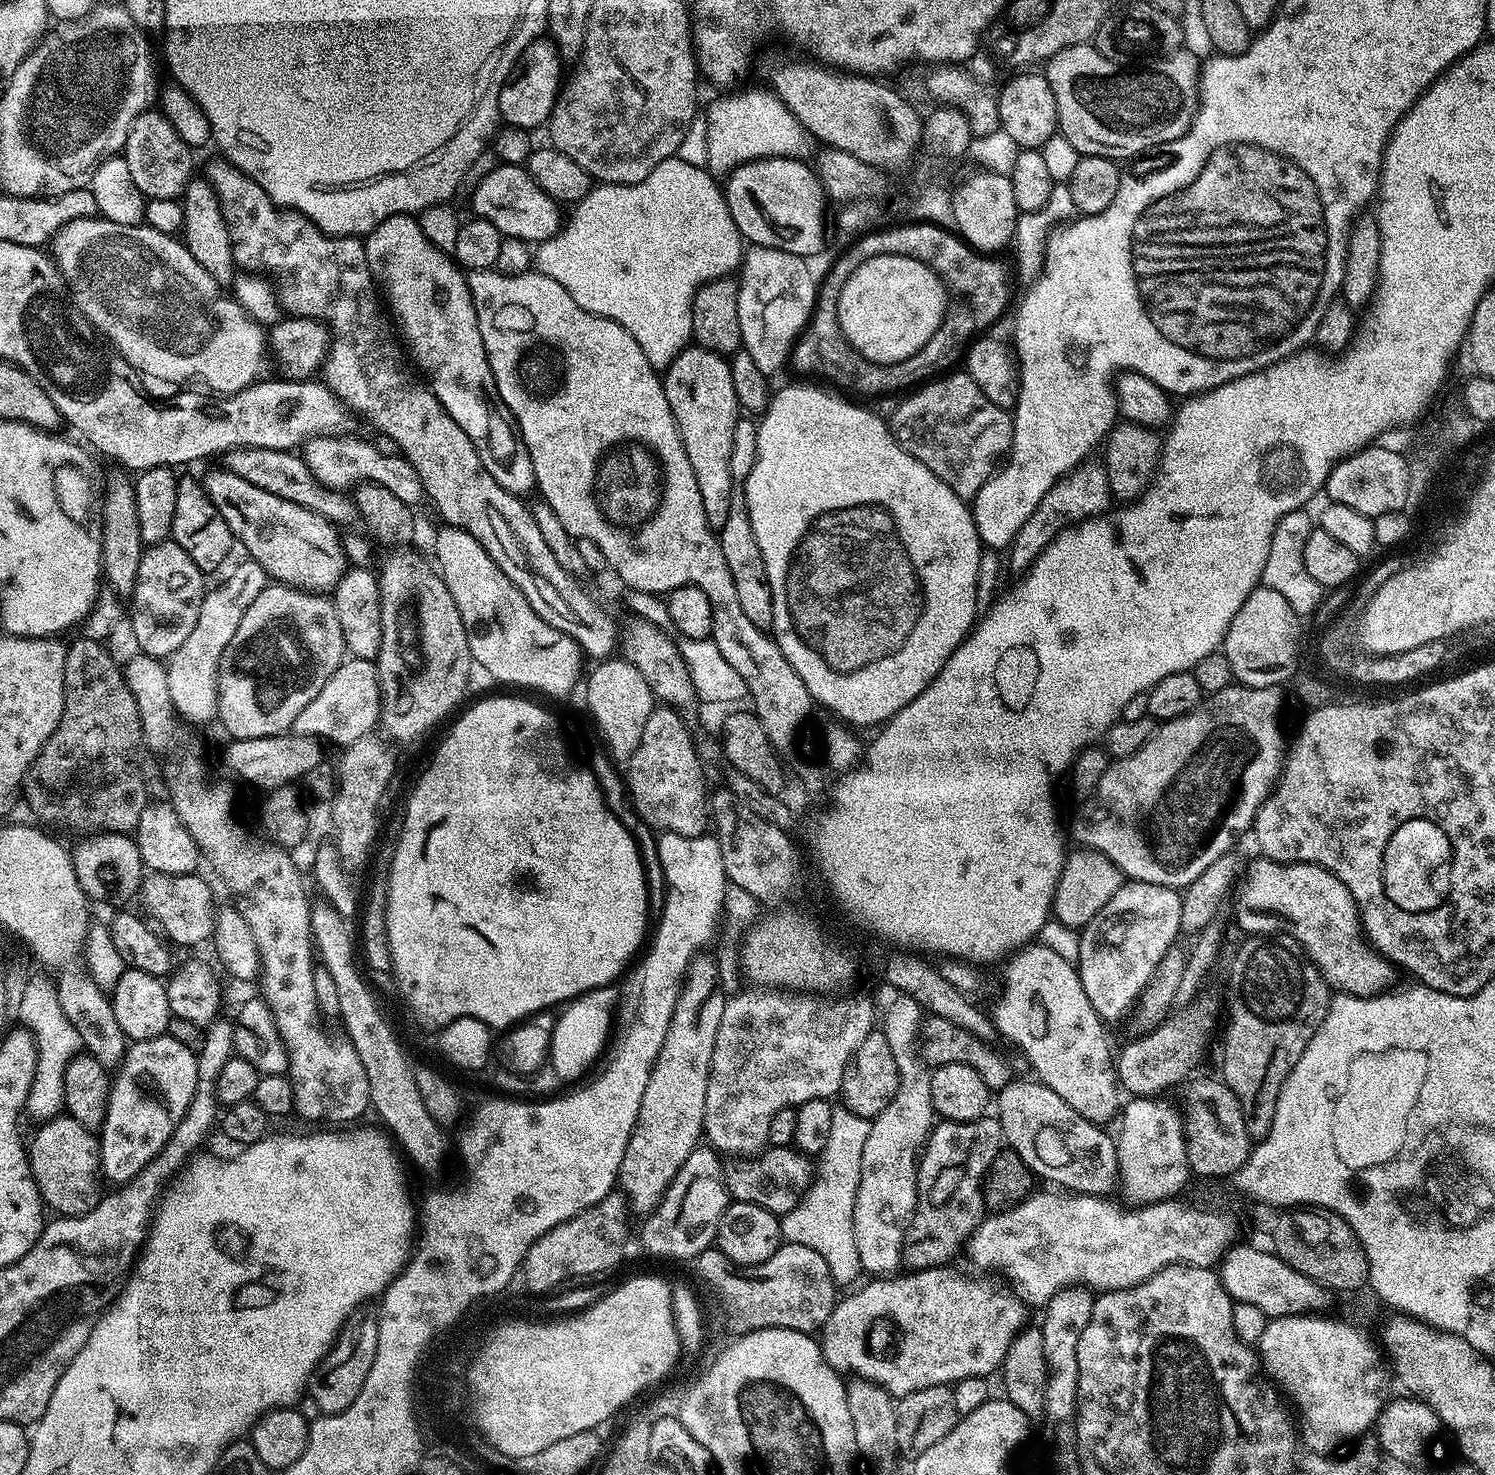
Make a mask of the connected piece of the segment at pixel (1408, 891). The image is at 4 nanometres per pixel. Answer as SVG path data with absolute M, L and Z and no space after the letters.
M1410 822L1402 826L1396 836L1390 840L1386 850L1380 850L1380 866L1378 866L1378 878L1380 884L1386 884L1380 888L1382 894L1390 896L1386 900L1394 900L1404 912L1404 918L1412 916L1426 916L1434 914L1436 896L1428 886L1428 872L1438 866L1446 856L1446 838L1440 830L1436 830L1428 822Z

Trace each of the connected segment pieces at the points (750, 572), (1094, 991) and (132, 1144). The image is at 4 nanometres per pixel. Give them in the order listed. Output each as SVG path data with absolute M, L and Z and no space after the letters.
M742 418L734 426L734 450L730 450L732 479L730 515L726 518L726 526L718 530L718 539L722 546L722 554L726 558L726 566L730 566L730 574L734 577L734 587L742 611L745 612L746 618L750 618L750 622L754 622L754 626L768 630L774 622L774 598L766 574L766 562L762 562L762 550L758 550L758 542L754 538L754 526L750 522L750 514L746 506L746 482L750 478L750 470L754 470L757 454L757 421L752 418Z
M1141 880L1125 882L1118 894L1114 894L1114 898L1110 898L1110 902L1106 902L1106 906L1102 906L1102 910L1098 910L1098 914L1094 914L1094 918L1090 918L1090 922L1084 925L1080 932L1079 976L1090 1005L1104 1022L1118 1019L1124 1011L1125 1015L1135 1005L1158 962L1162 962L1162 954L1166 954L1166 950L1177 943L1176 936L1181 935L1182 922L1180 897L1181 893L1175 888Z
M163 1035L149 1040L137 1040L124 1053L124 1062L119 1065L120 1074L111 1081L108 1093L108 1117L98 1132L100 1141L100 1166L105 1177L119 1186L134 1177L168 1144L178 1122L186 1114L194 1098L198 1082L197 1053L182 1046L173 1036Z

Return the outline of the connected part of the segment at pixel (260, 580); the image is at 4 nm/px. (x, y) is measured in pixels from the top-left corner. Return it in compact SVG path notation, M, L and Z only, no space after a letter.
M247 558L241 560L241 564L229 574L228 580L222 581L217 588L209 587L205 591L204 601L198 610L198 622L194 622L194 630L190 630L186 642L182 642L182 646L178 646L178 650L174 650L166 660L170 698L176 706L177 713L190 722L191 720L208 720L211 716L213 719L217 715L218 690L216 683L218 682L218 662L222 658L222 650L226 650L226 646L230 646L230 638L234 638L234 633L238 630L238 622L242 622L242 614L246 614L246 610L250 610L250 602L254 602L254 598L258 598L258 594L262 594L262 590L270 583L270 577L262 570L262 566L258 566L258 562Z

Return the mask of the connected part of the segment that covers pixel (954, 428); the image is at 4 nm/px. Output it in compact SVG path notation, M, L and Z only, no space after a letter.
M956 371L937 375L908 394L913 396L905 395L892 412L890 427L906 454L918 458L926 470L934 470L958 498L971 502L997 471L998 461L1012 451L1014 416L1009 409L994 406L967 371Z

